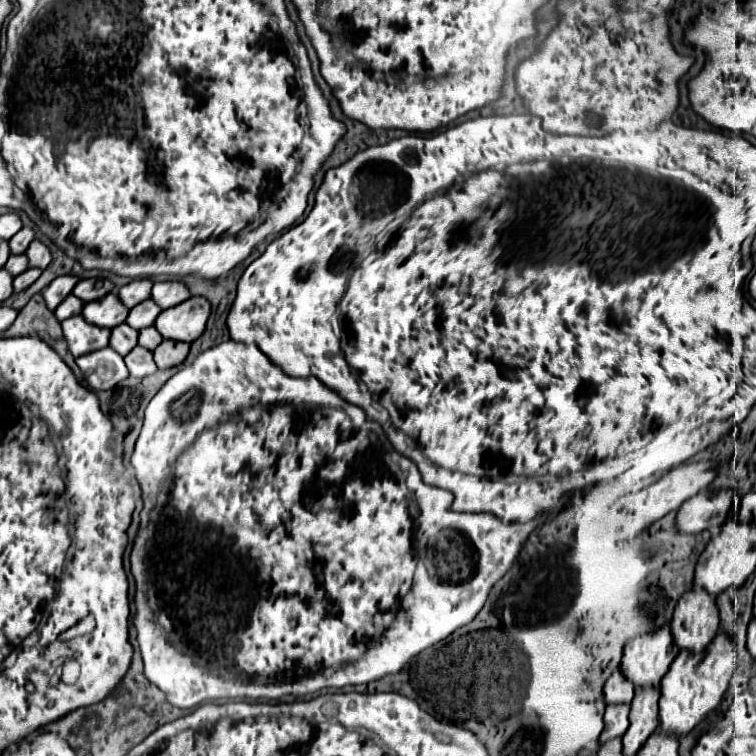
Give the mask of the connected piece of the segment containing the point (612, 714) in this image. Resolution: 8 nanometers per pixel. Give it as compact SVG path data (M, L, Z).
M613 703L605 709L605 729L601 733L601 743L619 737L629 727L629 705L627 703Z

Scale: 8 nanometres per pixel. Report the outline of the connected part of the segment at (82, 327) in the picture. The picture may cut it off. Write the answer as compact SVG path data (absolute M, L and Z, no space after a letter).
M75 315L75 317L61 321L61 327L63 327L65 339L67 339L67 345L73 357L81 357L85 353L91 353L91 351L97 351L109 345L111 331L105 327L87 323L83 315Z

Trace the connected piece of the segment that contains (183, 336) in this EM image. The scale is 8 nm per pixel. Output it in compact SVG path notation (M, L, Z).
M189 297L181 305L161 311L155 319L155 329L163 335L163 339L191 343L205 331L209 313L211 305L205 297Z

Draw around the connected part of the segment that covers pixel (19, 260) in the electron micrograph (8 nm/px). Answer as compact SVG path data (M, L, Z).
M21 253L21 255L11 255L9 261L5 263L5 269L7 269L13 277L17 277L19 273L23 273L27 267L29 267L29 261L27 261L25 253Z

